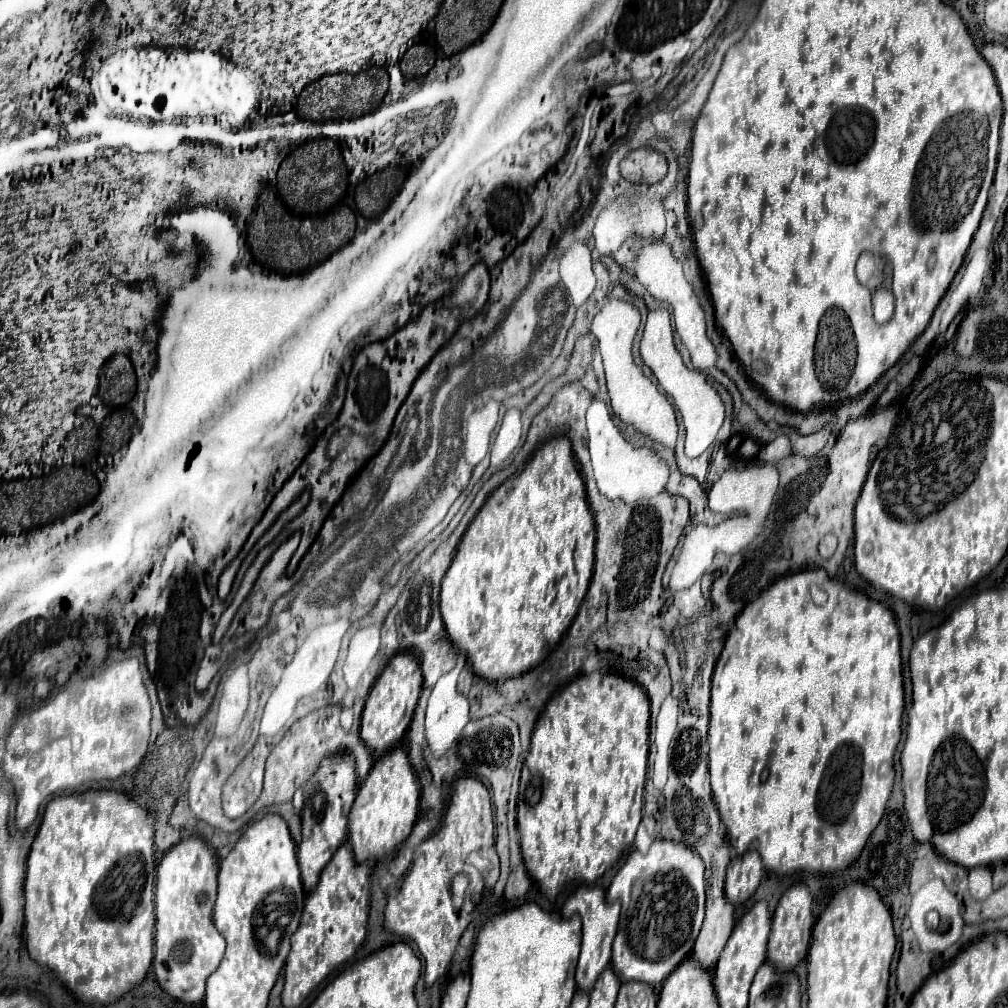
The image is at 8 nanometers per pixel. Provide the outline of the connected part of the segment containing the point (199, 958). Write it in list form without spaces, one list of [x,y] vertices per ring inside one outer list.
[[[185,837],[173,845],[157,867],[155,881],[155,977],[171,997],[197,1003],[205,995],[205,981],[219,965],[225,939],[213,925],[213,905],[217,899],[219,857],[213,847],[197,837]]]

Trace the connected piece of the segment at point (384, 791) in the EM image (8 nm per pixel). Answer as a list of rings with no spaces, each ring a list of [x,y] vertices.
[[[395,747],[379,757],[359,787],[357,799],[349,815],[349,843],[357,861],[381,859],[395,851],[411,833],[419,809],[419,783],[409,755],[403,747]]]

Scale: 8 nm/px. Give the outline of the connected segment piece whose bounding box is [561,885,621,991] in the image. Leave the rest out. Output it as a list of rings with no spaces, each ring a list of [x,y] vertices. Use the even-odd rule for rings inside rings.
[[[581,885],[573,893],[569,893],[567,901],[561,907],[563,915],[577,913],[583,921],[583,943],[581,943],[581,953],[579,953],[579,963],[577,963],[577,973],[575,973],[577,985],[583,991],[591,991],[599,973],[609,965],[611,945],[617,933],[617,923],[619,923],[619,907],[621,907],[619,901],[609,903],[605,899],[605,891],[601,887],[587,887],[587,885]]]

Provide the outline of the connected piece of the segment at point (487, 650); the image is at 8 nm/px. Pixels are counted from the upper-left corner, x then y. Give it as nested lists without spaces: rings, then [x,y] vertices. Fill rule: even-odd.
[[[555,437],[555,439],[547,441],[547,443],[543,443],[535,451],[535,455],[527,461],[527,465],[523,467],[521,473],[517,473],[517,475],[509,477],[507,481],[503,481],[503,485],[499,485],[487,497],[487,501],[483,503],[483,507],[479,509],[479,513],[471,521],[469,529],[465,531],[465,535],[463,535],[459,547],[457,547],[455,559],[453,559],[453,563],[451,563],[451,567],[445,573],[443,583],[441,583],[441,615],[443,615],[447,635],[453,641],[453,645],[461,653],[465,653],[469,657],[471,667],[479,677],[485,677],[489,681],[497,681],[499,677],[523,675],[531,667],[541,663],[543,657],[547,657],[553,651],[553,647],[559,643],[559,639],[569,629],[571,621],[575,619],[577,609],[579,609],[579,605],[581,605],[581,601],[583,601],[583,597],[587,593],[589,579],[591,579],[591,573],[593,573],[593,549],[595,549],[595,521],[593,521],[593,513],[591,513],[589,503],[587,503],[583,477],[581,477],[581,473],[577,469],[569,439],[567,437]]]

